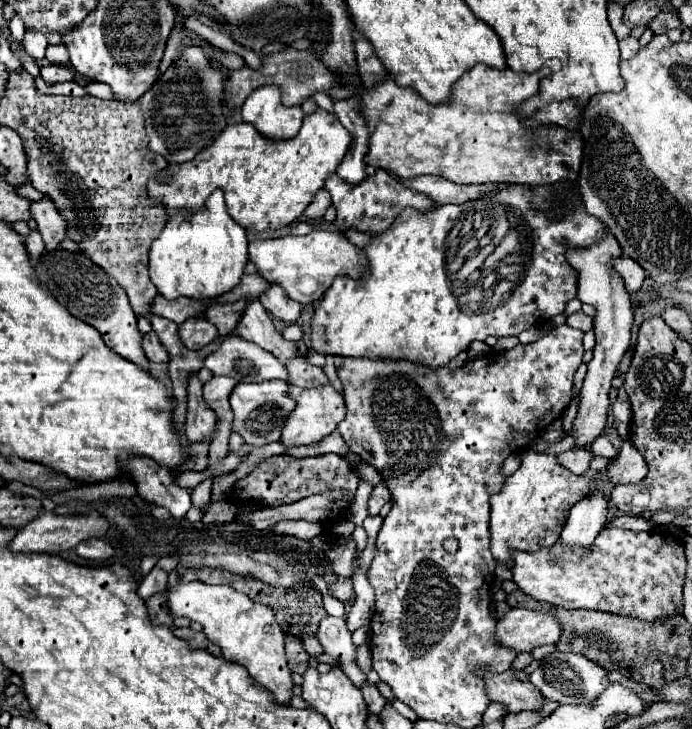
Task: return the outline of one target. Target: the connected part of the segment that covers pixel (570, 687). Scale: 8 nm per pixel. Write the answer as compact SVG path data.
M555 651L551 655L545 655L541 659L541 665L531 673L529 681L541 691L543 697L559 703L559 705L595 705L597 697L607 689L609 681L609 673L595 665L593 661L589 661L583 655L577 653L561 653Z

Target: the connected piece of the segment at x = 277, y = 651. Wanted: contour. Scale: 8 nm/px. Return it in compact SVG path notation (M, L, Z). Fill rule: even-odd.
M199 581L177 585L169 593L169 609L175 617L187 617L199 621L207 639L221 647L223 657L231 663L247 667L249 675L257 685L271 691L273 699L279 705L289 705L293 697L291 671L287 667L287 657L283 649L283 631L275 621L273 609L261 603L251 601L247 595L237 593L227 585L205 585Z

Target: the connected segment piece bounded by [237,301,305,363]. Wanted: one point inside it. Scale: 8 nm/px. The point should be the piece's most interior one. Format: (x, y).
(257, 327)

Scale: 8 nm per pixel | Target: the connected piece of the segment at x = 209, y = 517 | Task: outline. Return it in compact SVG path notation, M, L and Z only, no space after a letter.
M213 503L209 509L207 509L207 513L203 515L203 523L209 527L209 525L215 525L215 523L219 523L219 525L225 525L225 523L233 523L235 521L235 515L237 515L237 509L235 509L235 505L231 505L231 503Z

